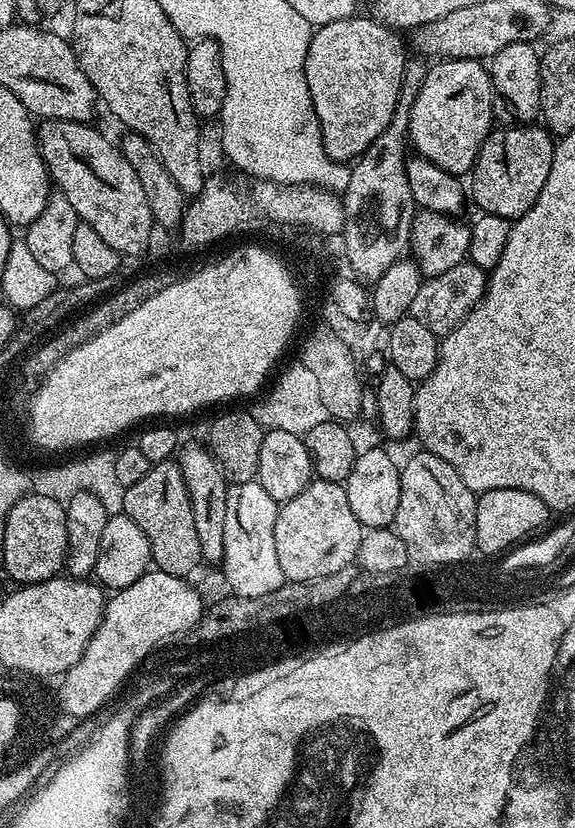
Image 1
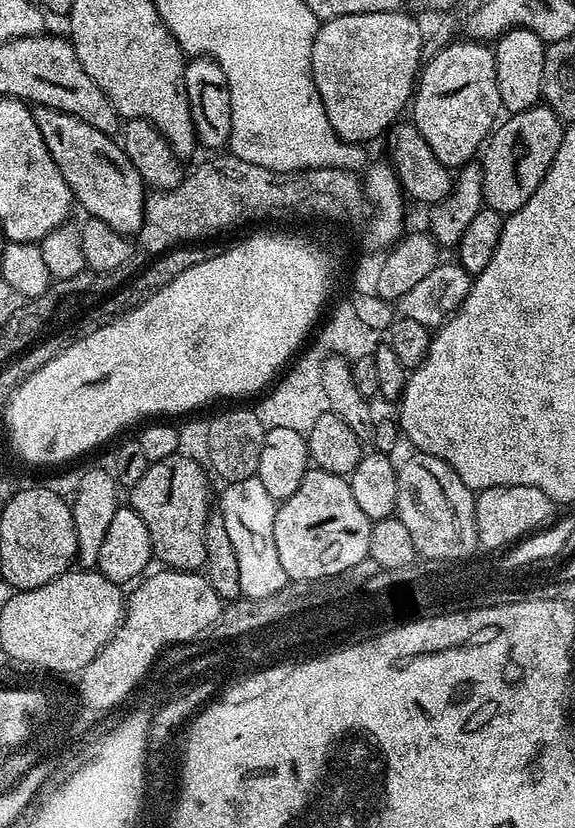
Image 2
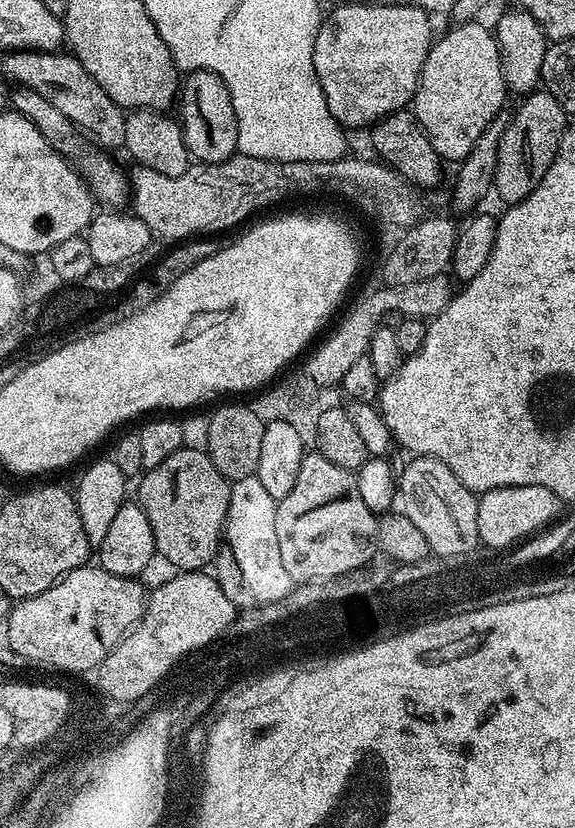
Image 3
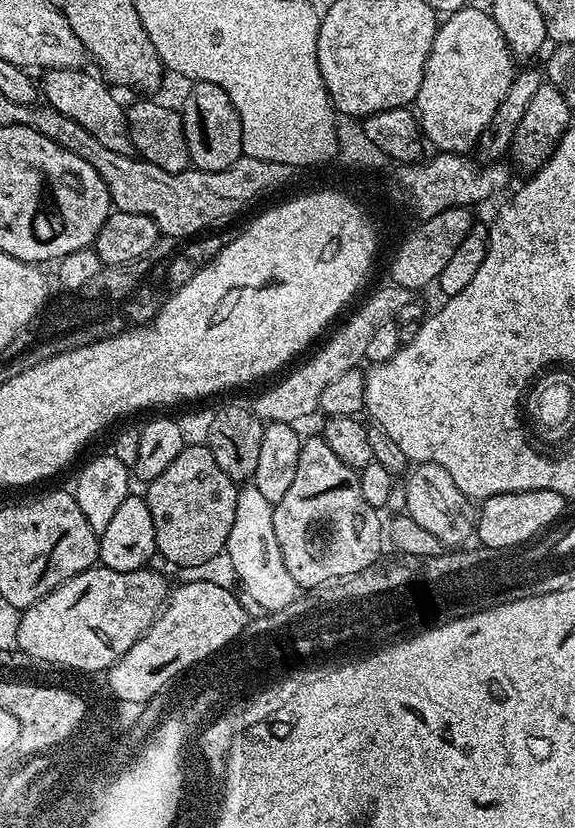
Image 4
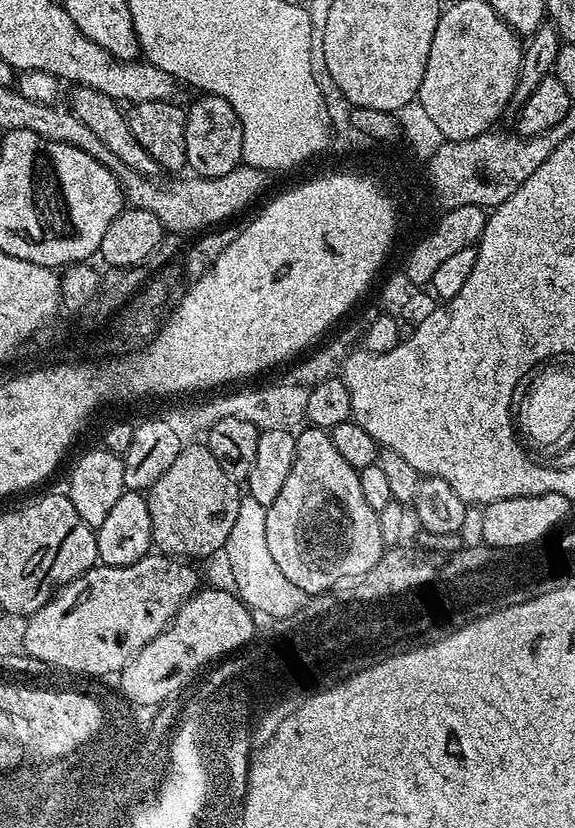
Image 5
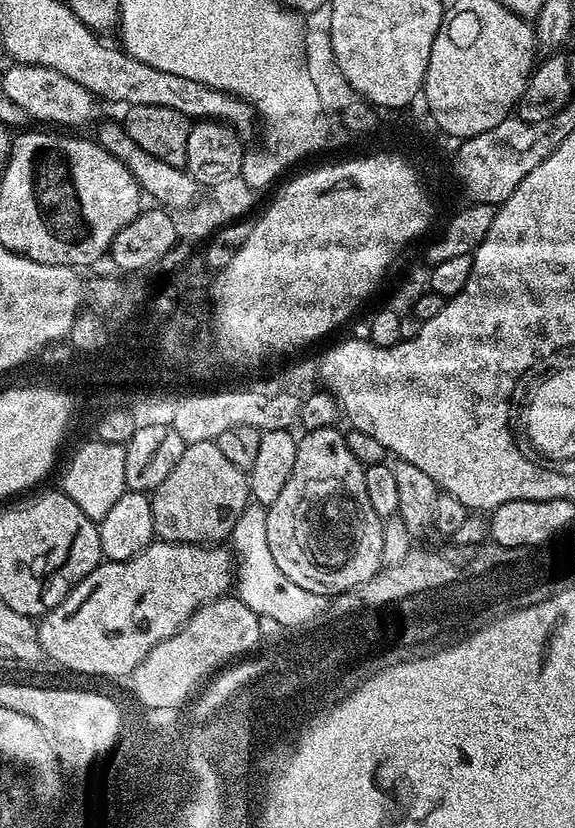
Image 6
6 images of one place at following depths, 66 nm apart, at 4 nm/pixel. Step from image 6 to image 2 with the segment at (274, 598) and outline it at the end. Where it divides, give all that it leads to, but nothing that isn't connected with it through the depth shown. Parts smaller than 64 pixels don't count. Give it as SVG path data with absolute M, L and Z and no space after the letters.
M255 475L233 484L223 485L224 493L220 496L219 511L223 513L227 533L233 542L234 554L238 558L238 573L241 578L241 590L250 599L264 599L278 594L289 583L282 562L278 562L278 546L274 546L274 518L277 501L266 494L260 477Z

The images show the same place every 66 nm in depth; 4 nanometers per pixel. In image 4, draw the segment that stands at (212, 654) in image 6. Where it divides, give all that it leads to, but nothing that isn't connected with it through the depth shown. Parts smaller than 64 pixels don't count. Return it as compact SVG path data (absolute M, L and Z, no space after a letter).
M188 580L177 588L175 585L155 622L108 669L112 674L112 688L127 700L145 700L161 688L168 676L180 673L180 668L192 664L192 660L202 659L204 652L222 651L232 644L231 640L239 641L249 623L236 592L212 580Z

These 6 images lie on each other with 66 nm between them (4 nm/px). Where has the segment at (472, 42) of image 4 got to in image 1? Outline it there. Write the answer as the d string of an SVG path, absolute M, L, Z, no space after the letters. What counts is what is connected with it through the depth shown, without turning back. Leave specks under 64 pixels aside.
M440 60L433 63L418 90L418 96L414 98L414 110L410 110L408 139L411 147L416 147L415 155L463 177L471 173L480 144L493 128L489 69L478 60Z

